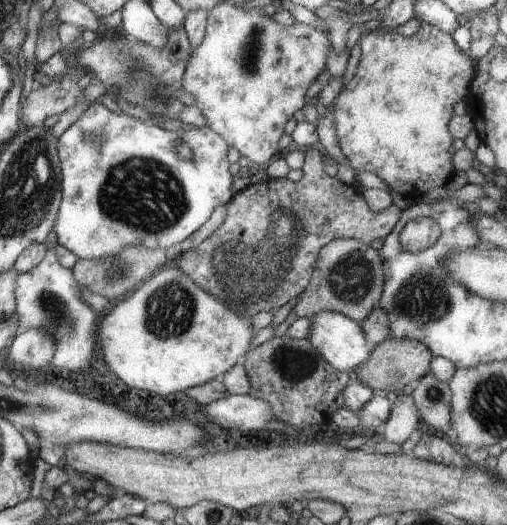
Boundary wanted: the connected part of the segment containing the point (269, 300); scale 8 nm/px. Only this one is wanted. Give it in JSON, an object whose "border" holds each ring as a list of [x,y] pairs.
{"border":[[[308,149],[300,180],[265,179],[238,191],[235,198],[227,204],[227,215],[220,228],[203,240],[202,244],[184,251],[175,265],[193,281],[196,280],[201,289],[219,298],[220,302],[235,310],[241,317],[250,319],[258,312],[275,312],[302,293],[311,282],[318,266],[320,249],[325,244],[334,239],[356,239],[366,244],[390,235],[403,210],[392,203],[386,210],[375,213],[368,206],[362,191],[354,184],[342,183],[337,177],[330,177],[324,171],[327,162],[328,158],[318,149]]]}

